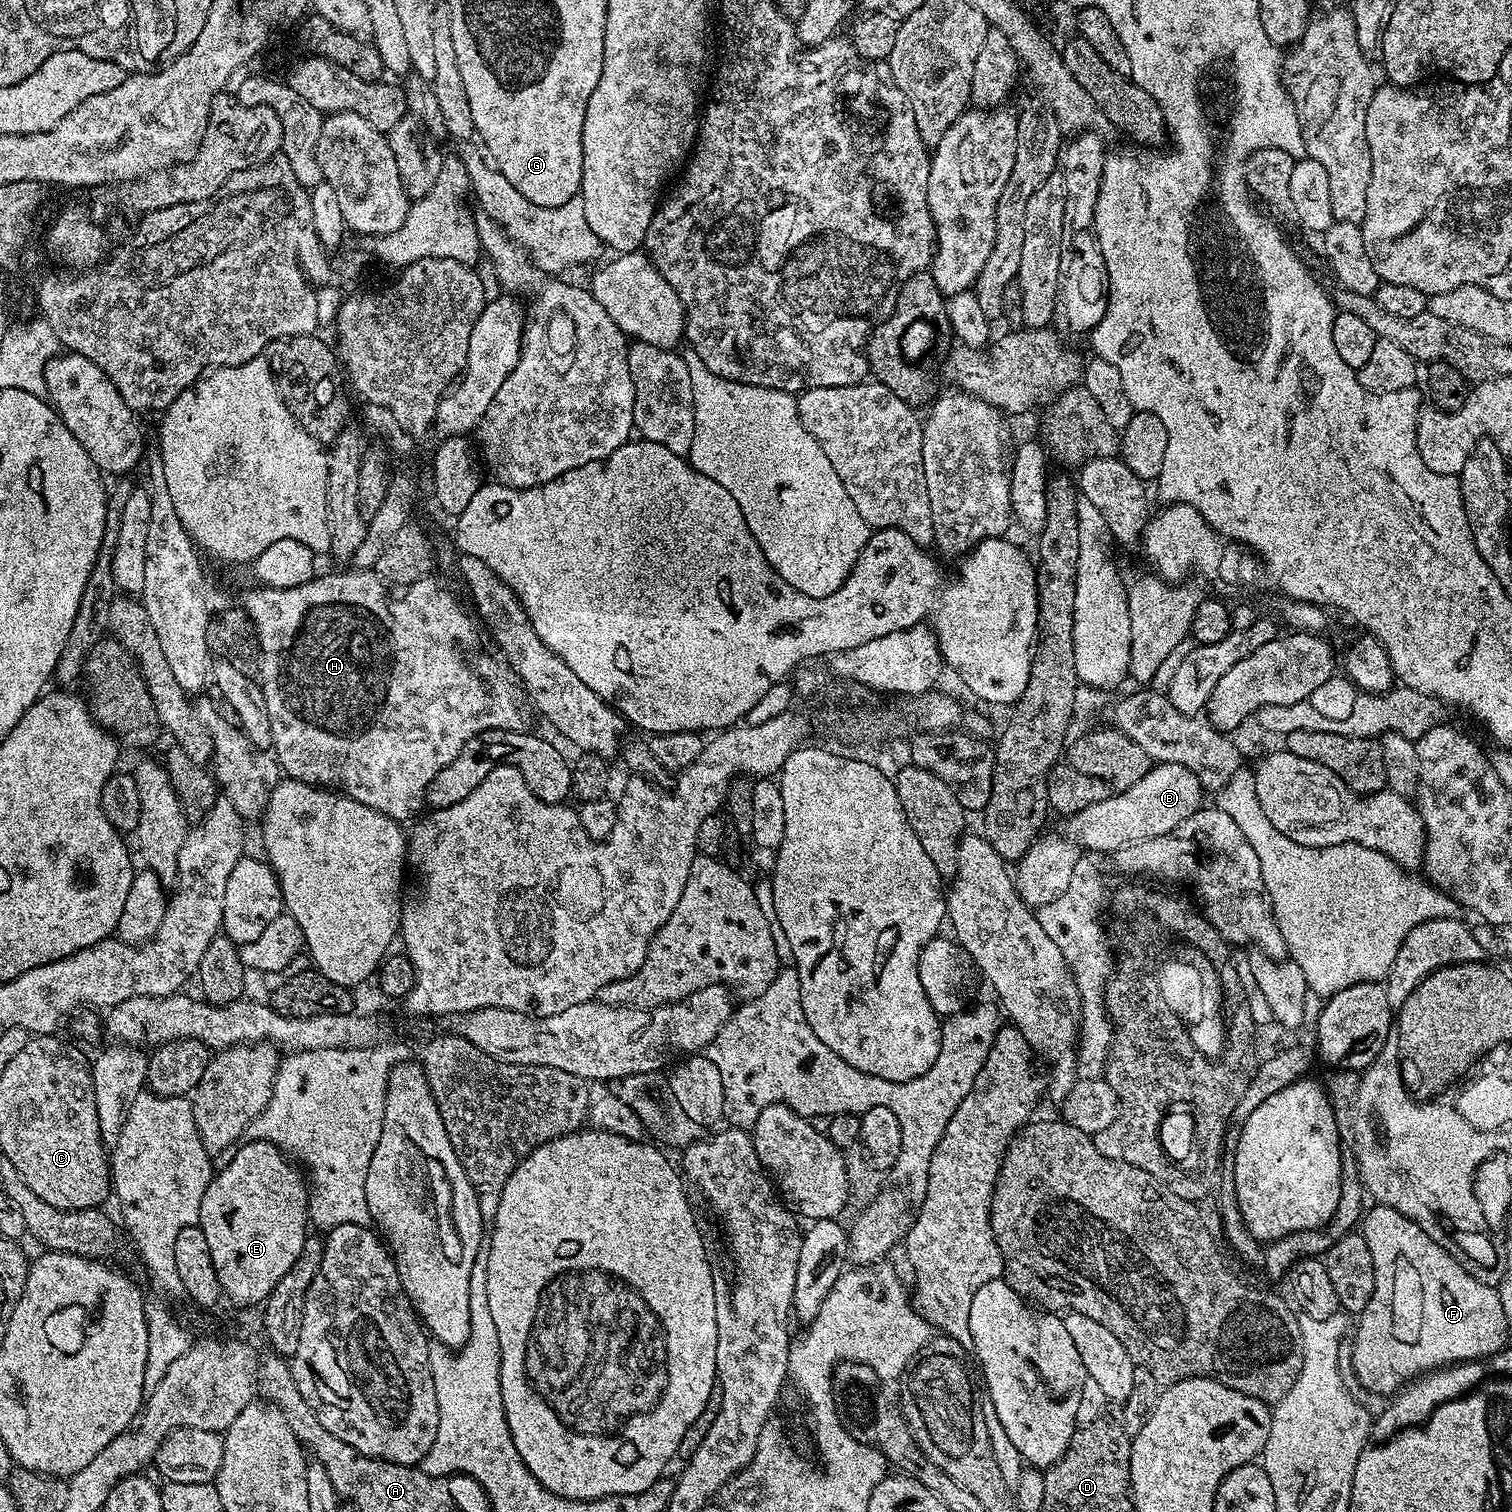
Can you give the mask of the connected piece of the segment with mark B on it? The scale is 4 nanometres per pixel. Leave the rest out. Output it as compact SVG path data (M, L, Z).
M1156 762L1149 772L1134 782L1134 786L1109 794L1102 802L1094 802L1094 806L1086 806L1086 810L1067 817L1067 835L1081 849L1089 848L1089 853L1114 854L1124 844L1170 834L1174 826L1186 822L1190 814L1202 807L1203 800L1200 799L1203 796L1206 796L1206 789L1186 766Z

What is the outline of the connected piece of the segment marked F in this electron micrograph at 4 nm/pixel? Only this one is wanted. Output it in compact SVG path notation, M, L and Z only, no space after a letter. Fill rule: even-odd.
M1373 1203L1362 1217L1362 1235L1366 1238L1366 1246L1370 1246L1370 1258L1374 1258L1374 1294L1367 1306L1364 1307L1363 1312L1359 1313L1360 1325L1356 1328L1356 1337L1351 1337L1350 1340L1352 1346L1350 1367L1362 1387L1369 1388L1372 1392L1395 1394L1409 1382L1415 1381L1425 1374L1431 1374L1445 1366L1465 1360L1482 1360L1485 1356L1493 1356L1506 1347L1509 1343L1510 1325L1506 1322L1506 1314L1502 1310L1502 1298L1499 1291L1491 1284L1478 1282L1478 1278L1474 1278L1474 1274L1466 1274L1466 1270L1462 1270L1462 1266L1458 1266L1458 1262L1454 1262L1452 1255L1446 1250L1442 1250L1442 1246L1438 1246L1438 1242L1434 1242L1428 1237L1426 1230L1422 1230L1422 1226L1418 1226L1410 1218L1398 1214L1398 1210L1394 1210L1390 1206Z

